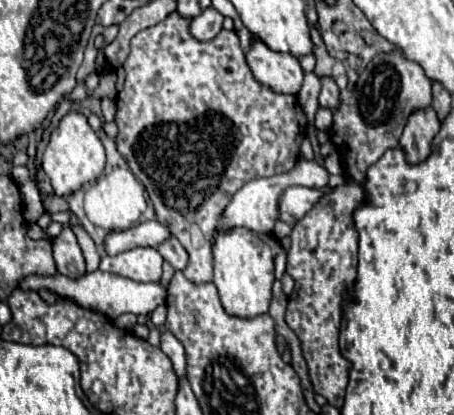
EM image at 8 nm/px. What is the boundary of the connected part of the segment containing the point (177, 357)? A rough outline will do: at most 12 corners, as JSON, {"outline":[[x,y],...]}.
{"outline":[[173,333],[161,335],[161,349],[171,359],[177,377],[183,379],[185,349]]}

